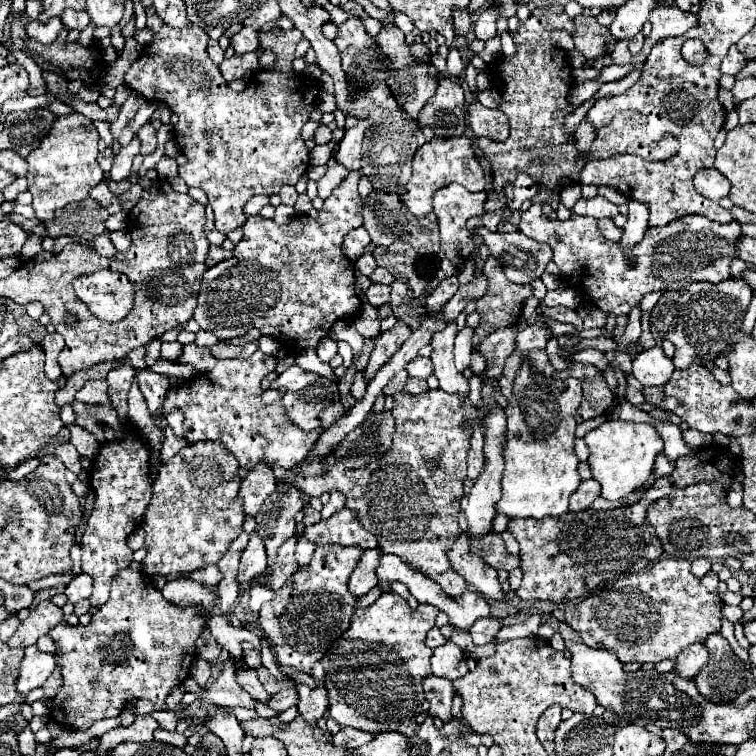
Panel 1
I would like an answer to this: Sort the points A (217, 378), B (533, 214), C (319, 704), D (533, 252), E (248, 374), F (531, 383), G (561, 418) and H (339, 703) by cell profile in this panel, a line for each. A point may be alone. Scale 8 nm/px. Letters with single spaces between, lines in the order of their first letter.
A E
B
C
D
F G
H

